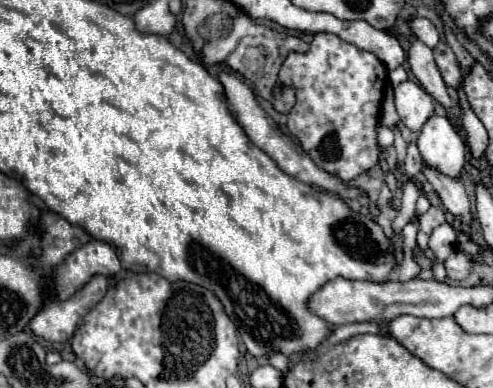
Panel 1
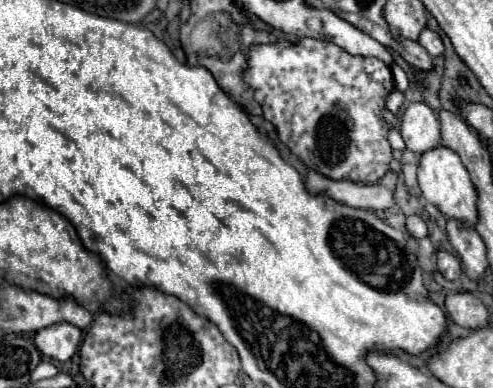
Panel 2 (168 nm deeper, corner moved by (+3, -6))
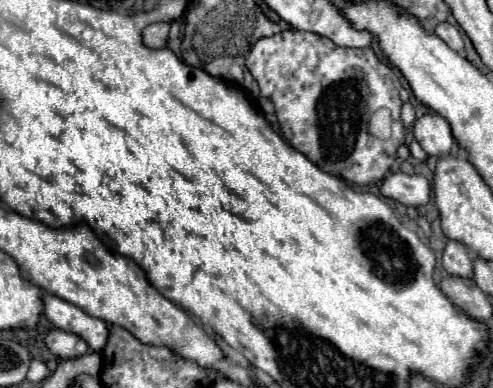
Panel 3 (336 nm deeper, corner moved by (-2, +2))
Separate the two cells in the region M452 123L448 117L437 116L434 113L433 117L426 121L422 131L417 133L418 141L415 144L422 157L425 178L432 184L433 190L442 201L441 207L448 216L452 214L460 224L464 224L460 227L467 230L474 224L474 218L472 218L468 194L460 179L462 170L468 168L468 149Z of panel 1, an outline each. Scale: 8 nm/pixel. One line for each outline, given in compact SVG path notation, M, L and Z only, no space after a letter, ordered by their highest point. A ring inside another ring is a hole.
M434 113L417 133L415 144L423 167L436 170L443 177L460 180L462 170L468 168L468 149L452 123L448 117Z
M423 167L423 173L425 178L434 187L433 190L438 194L441 202L441 207L445 213L450 216L454 216L464 229L469 229L474 224L474 218L472 218L472 210L470 208L470 200L464 183L462 180L456 180L455 178L443 177L436 170L427 169Z

